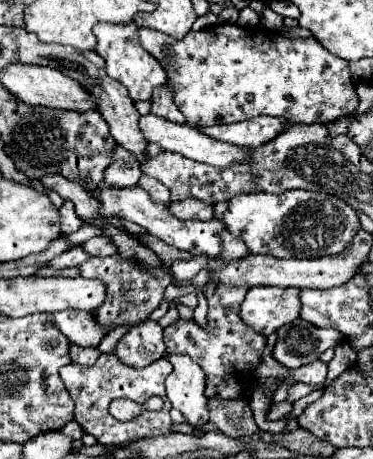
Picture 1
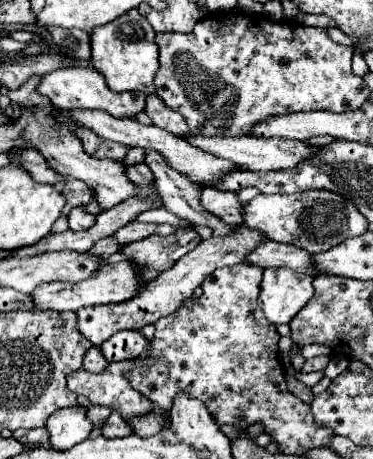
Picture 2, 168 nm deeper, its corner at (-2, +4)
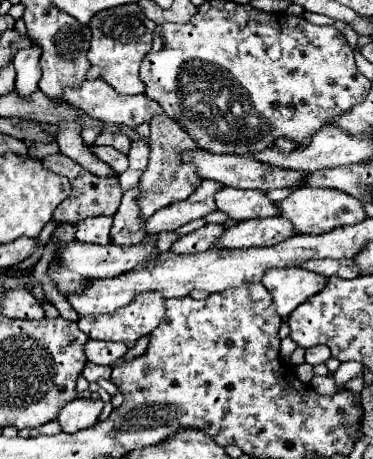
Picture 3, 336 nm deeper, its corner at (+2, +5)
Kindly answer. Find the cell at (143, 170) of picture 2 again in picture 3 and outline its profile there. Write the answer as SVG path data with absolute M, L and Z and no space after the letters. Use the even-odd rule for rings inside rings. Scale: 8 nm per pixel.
M92 146L92 152L94 152L94 156L96 158L100 158L102 162L106 162L114 172L116 172L116 176L120 176L126 168L128 168L128 158L126 158L126 154L122 154L122 152L118 152L116 148L108 148L108 146L100 146L100 148L94 148Z

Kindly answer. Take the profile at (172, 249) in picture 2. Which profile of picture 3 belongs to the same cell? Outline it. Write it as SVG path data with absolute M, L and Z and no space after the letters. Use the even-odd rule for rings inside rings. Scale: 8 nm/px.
M206 224L186 236L180 236L172 246L170 252L174 254L198 254L208 250L208 244L212 244L212 240L220 238L220 232L224 232L224 228L220 224Z

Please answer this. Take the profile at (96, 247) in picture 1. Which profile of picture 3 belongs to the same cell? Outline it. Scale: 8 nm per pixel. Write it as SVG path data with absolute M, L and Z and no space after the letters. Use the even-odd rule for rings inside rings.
M202 180L200 186L190 194L188 200L160 208L146 220L146 234L158 234L162 230L176 230L178 226L202 218L216 210L214 192L222 184L212 184L212 180Z

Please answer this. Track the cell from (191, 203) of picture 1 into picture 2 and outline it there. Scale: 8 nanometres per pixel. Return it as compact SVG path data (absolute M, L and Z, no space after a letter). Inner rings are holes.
M204 187L202 205L224 223L236 227L242 223L242 207L244 203L238 199L234 191L220 191L216 187Z

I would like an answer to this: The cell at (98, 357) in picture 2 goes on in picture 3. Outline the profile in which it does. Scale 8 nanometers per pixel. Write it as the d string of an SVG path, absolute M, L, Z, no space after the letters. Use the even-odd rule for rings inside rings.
M86 362L84 370L82 370L82 376L88 380L88 382L96 382L100 378L110 378L110 372L112 368L110 366L96 366L92 362Z

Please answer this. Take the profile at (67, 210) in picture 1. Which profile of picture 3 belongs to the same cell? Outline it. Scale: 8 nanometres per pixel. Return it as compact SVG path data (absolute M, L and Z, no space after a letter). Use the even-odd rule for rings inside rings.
M92 216L84 218L74 224L74 236L80 242L90 242L90 244L108 244L110 242L110 228L112 228L112 218L110 216Z

